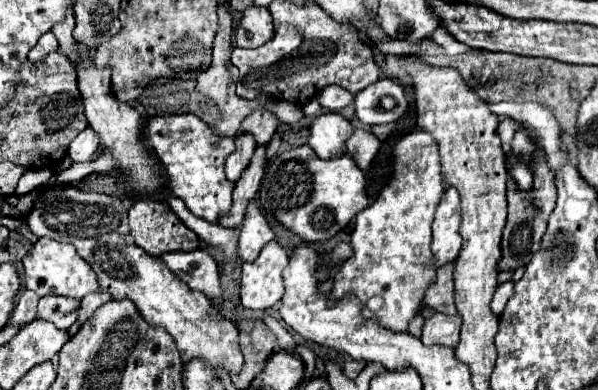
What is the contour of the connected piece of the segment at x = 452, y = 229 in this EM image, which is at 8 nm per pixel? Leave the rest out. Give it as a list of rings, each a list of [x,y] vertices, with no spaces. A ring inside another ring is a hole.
[[[446,188],[436,214],[434,214],[434,238],[432,238],[432,254],[434,268],[450,264],[458,258],[462,248],[462,238],[458,234],[460,228],[460,196],[454,188]]]

